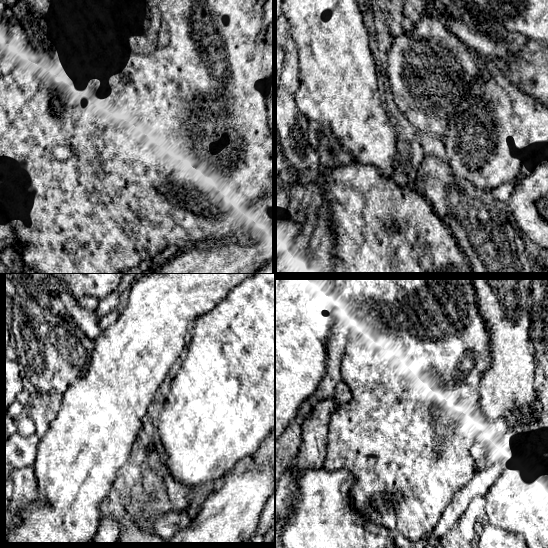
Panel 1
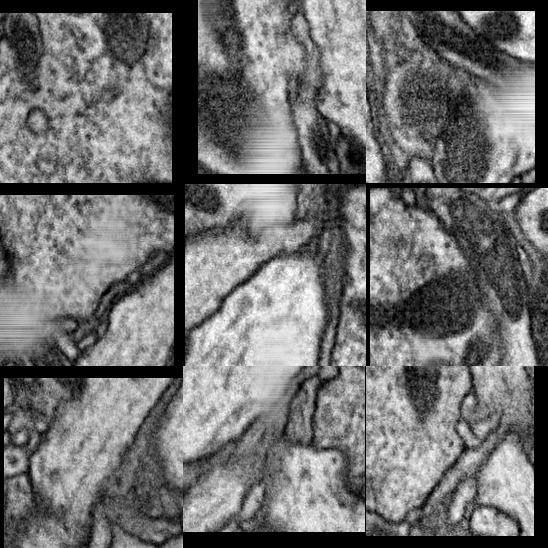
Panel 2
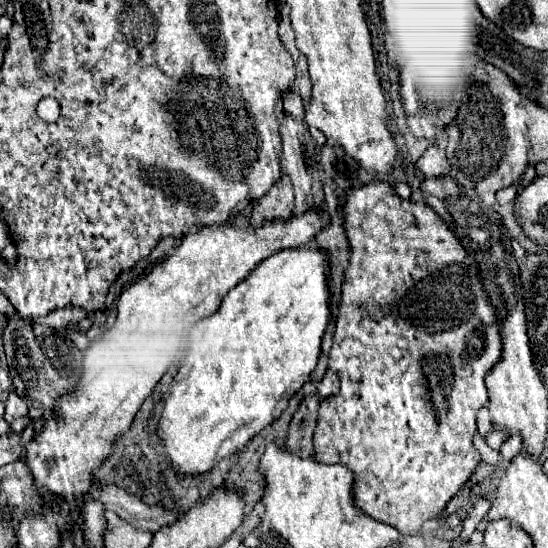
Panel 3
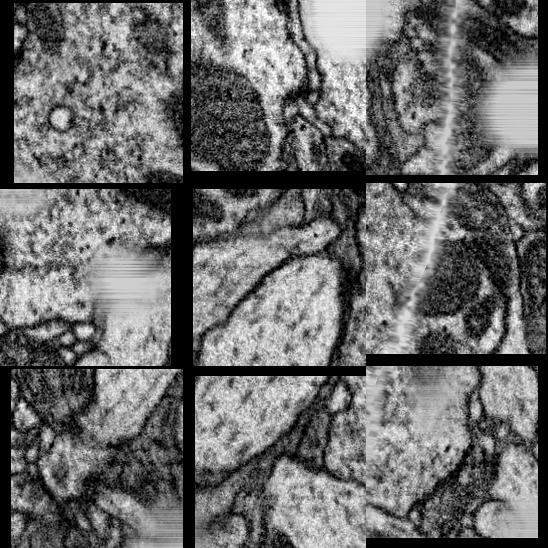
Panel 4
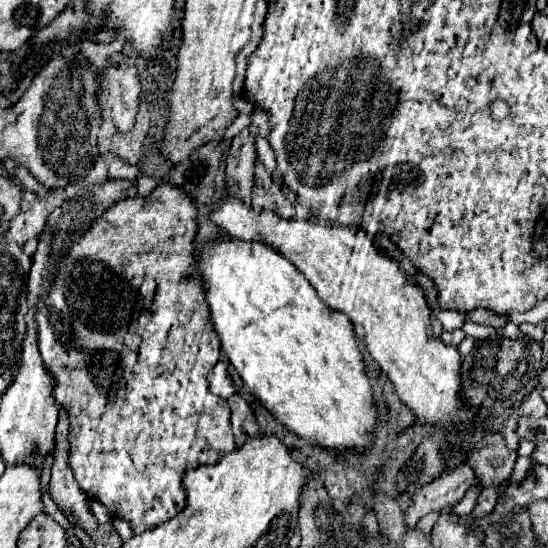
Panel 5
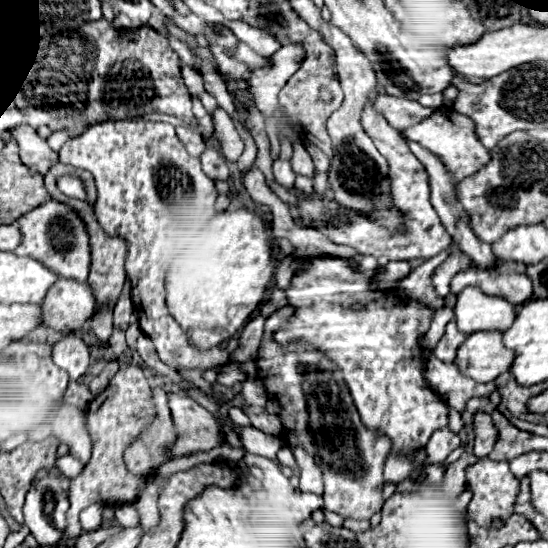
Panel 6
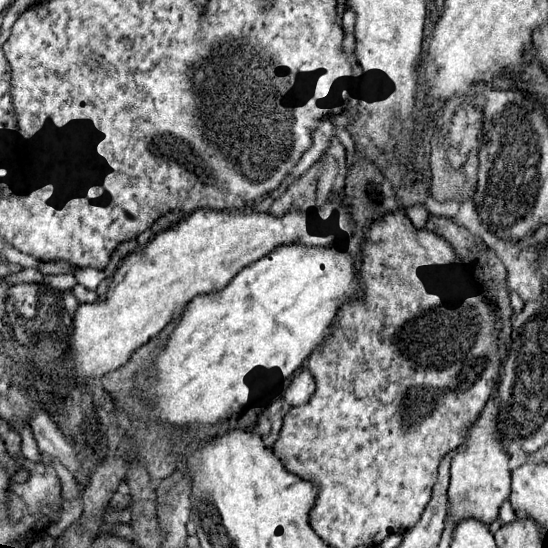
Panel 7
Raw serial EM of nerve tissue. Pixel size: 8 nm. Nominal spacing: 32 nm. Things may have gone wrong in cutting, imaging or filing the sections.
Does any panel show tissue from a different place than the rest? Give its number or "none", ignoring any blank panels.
6

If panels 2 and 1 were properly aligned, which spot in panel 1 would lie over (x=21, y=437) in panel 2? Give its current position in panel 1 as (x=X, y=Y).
(x=29, y=427)

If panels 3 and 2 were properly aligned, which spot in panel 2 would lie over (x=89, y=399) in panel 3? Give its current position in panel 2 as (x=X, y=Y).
(x=93, y=412)

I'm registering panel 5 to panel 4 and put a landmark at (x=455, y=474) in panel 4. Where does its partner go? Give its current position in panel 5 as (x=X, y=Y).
(x=82, y=491)

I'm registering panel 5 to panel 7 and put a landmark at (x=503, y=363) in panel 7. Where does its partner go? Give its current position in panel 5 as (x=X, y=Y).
(x=30, y=307)

